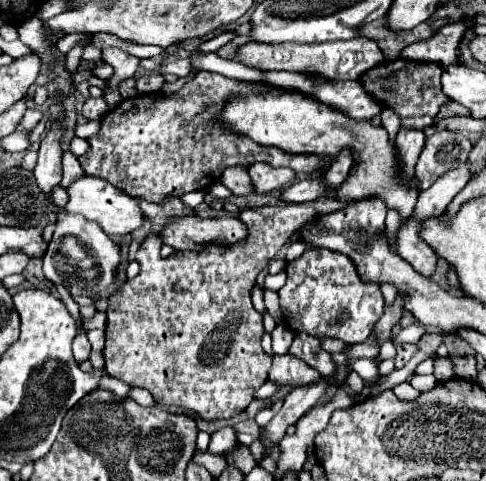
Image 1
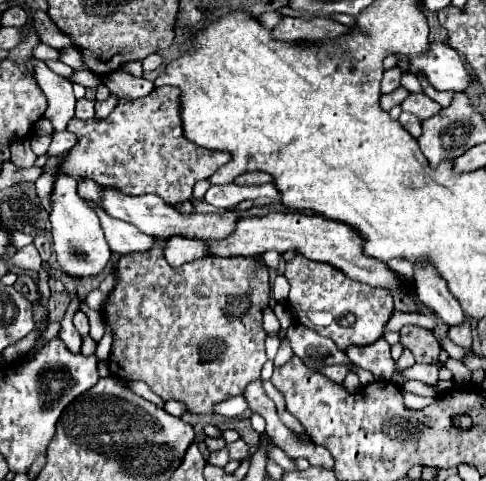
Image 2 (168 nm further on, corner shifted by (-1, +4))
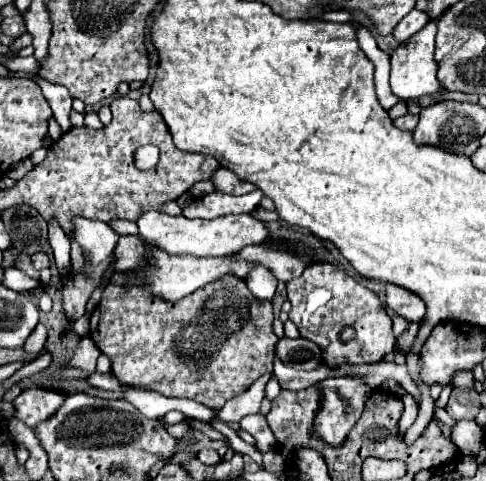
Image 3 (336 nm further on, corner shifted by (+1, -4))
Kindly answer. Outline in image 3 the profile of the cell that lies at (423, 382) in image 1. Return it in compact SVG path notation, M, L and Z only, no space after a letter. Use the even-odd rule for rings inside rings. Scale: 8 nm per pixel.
M406 394L406 396L402 398L402 402L404 402L404 412L402 412L402 416L400 416L400 428L398 428L398 434L400 434L400 436L406 434L406 430L414 424L414 420L416 420L416 416L418 416L418 406L416 406L416 402L414 402L414 398L412 398L410 394Z

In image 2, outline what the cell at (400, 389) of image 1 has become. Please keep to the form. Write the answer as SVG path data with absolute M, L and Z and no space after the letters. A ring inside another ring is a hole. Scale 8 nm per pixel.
M402 390L402 400L404 400L404 406L406 406L406 408L422 410L422 408L424 408L424 406L428 406L434 398L422 398L422 396L418 396L418 394L412 394L412 392Z

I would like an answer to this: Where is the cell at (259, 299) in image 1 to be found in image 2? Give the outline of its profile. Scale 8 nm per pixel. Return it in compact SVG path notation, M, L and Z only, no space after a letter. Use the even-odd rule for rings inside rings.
M271 307L266 308L264 311L263 328L267 334L278 333L281 329L280 323Z

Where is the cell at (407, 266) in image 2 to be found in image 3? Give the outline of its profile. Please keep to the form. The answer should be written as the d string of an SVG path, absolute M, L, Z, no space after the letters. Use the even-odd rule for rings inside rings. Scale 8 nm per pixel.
M388 284L388 288L386 288L386 304L388 304L388 308L392 308L398 316L406 318L408 322L418 324L426 314L426 304L422 302L420 296L412 294L406 288L394 286L394 284Z

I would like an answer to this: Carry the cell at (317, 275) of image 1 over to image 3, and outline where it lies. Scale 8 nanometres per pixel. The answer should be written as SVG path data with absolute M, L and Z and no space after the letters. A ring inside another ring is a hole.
M312 264L304 270L300 278L290 280L286 288L288 300L292 304L290 320L298 326L302 338L308 338L318 344L326 366L380 362L386 354L394 350L396 338L392 334L392 320L380 304L378 296L352 280L344 270L336 268L334 264ZM316 288L330 290L332 298L314 314L306 314L306 296Z

